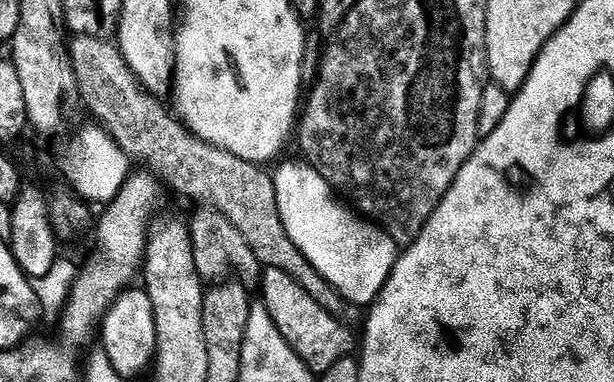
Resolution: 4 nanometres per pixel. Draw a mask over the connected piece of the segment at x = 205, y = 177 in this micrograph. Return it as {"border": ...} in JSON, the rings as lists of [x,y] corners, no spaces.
{"border":[[[76,35],[73,38],[67,42],[66,52],[78,79],[81,102],[86,109],[88,105],[89,111],[97,117],[93,118],[116,140],[128,158],[150,167],[161,182],[169,181],[182,196],[197,201],[197,206],[221,212],[242,233],[261,266],[286,271],[286,275],[326,307],[330,315],[345,323],[361,320],[361,306],[346,300],[329,281],[322,279],[310,259],[294,247],[294,239],[286,235],[286,227],[282,227],[282,215],[278,211],[274,176],[269,170],[268,173],[264,170],[267,168],[255,161],[243,161],[230,150],[206,143],[190,132],[183,134],[184,153],[176,153],[180,149],[181,122],[169,110],[168,114],[155,96],[141,88],[128,60],[120,53],[119,44],[103,37]]]}

